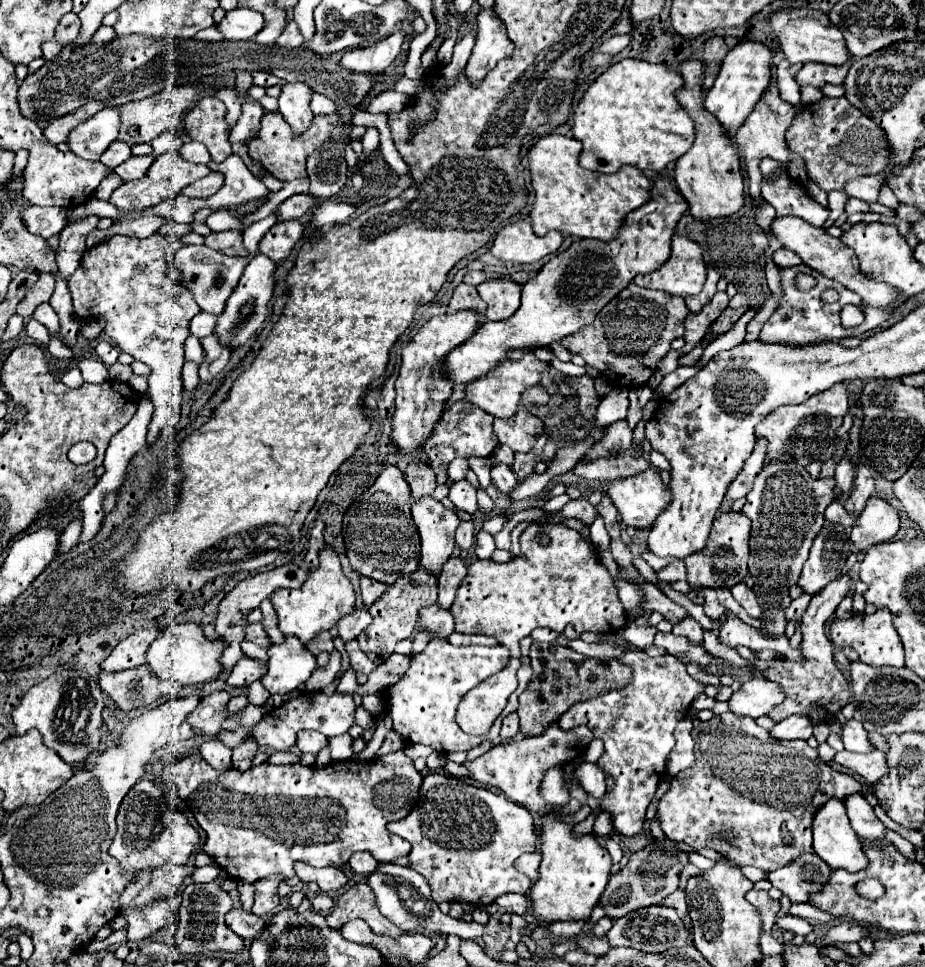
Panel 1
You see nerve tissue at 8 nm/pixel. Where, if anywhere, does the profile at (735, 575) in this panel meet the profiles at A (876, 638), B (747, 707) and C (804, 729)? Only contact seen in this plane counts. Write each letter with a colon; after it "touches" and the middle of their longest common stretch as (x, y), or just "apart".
A: apart
B: apart
C: apart

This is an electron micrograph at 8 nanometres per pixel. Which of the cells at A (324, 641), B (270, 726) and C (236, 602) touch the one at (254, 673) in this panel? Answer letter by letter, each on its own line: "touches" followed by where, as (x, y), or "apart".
A: apart
B: apart
C: touches (233, 666)

